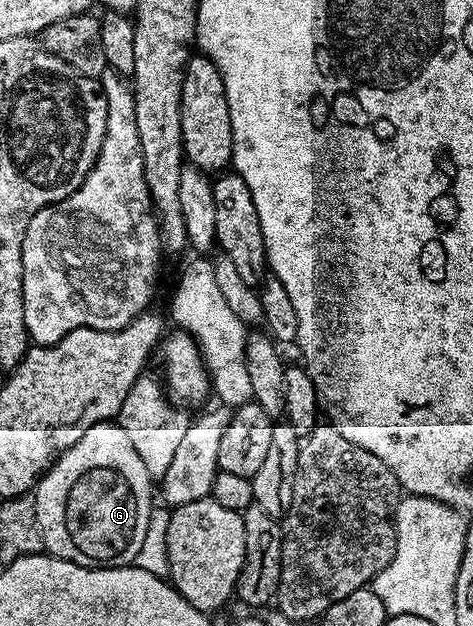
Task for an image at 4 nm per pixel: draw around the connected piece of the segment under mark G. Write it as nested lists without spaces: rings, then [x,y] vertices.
[[[116,421],[95,423],[90,429],[86,429],[86,433],[82,433],[82,437],[74,446],[60,452],[59,459],[40,476],[34,488],[36,516],[38,517],[40,532],[44,538],[44,551],[58,559],[65,559],[83,567],[126,567],[134,564],[135,558],[138,557],[138,551],[142,546],[142,541],[146,538],[147,522],[150,521],[150,513],[154,506],[152,486],[154,486],[154,480],[148,474],[146,465],[142,465],[142,457],[138,457],[130,437],[126,437],[126,429],[122,429],[119,422]]]

